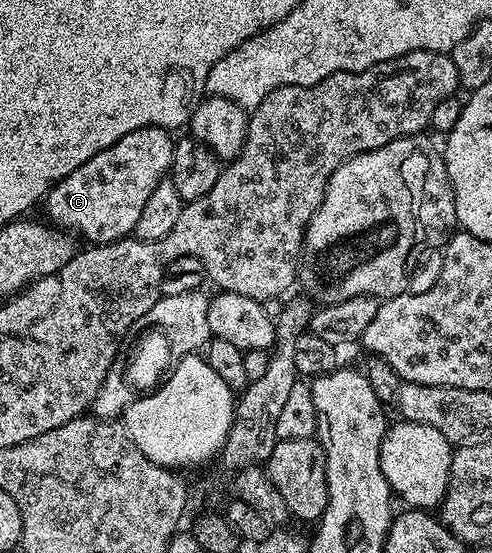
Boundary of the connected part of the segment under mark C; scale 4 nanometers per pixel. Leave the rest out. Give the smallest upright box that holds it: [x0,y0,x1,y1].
[45,125,175,245]

